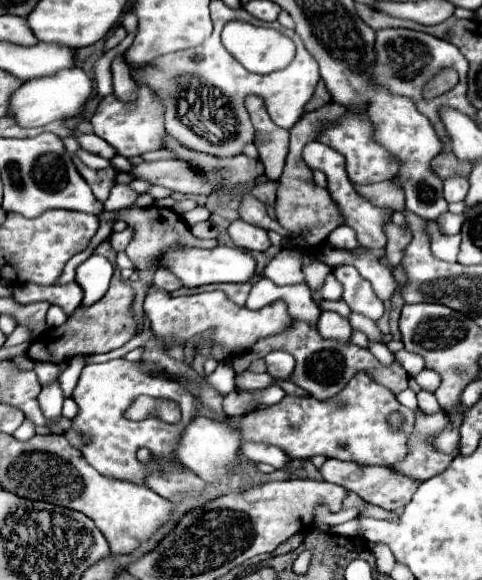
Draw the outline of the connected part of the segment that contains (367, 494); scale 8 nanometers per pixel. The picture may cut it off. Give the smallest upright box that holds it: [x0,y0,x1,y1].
[322,459,420,511]

